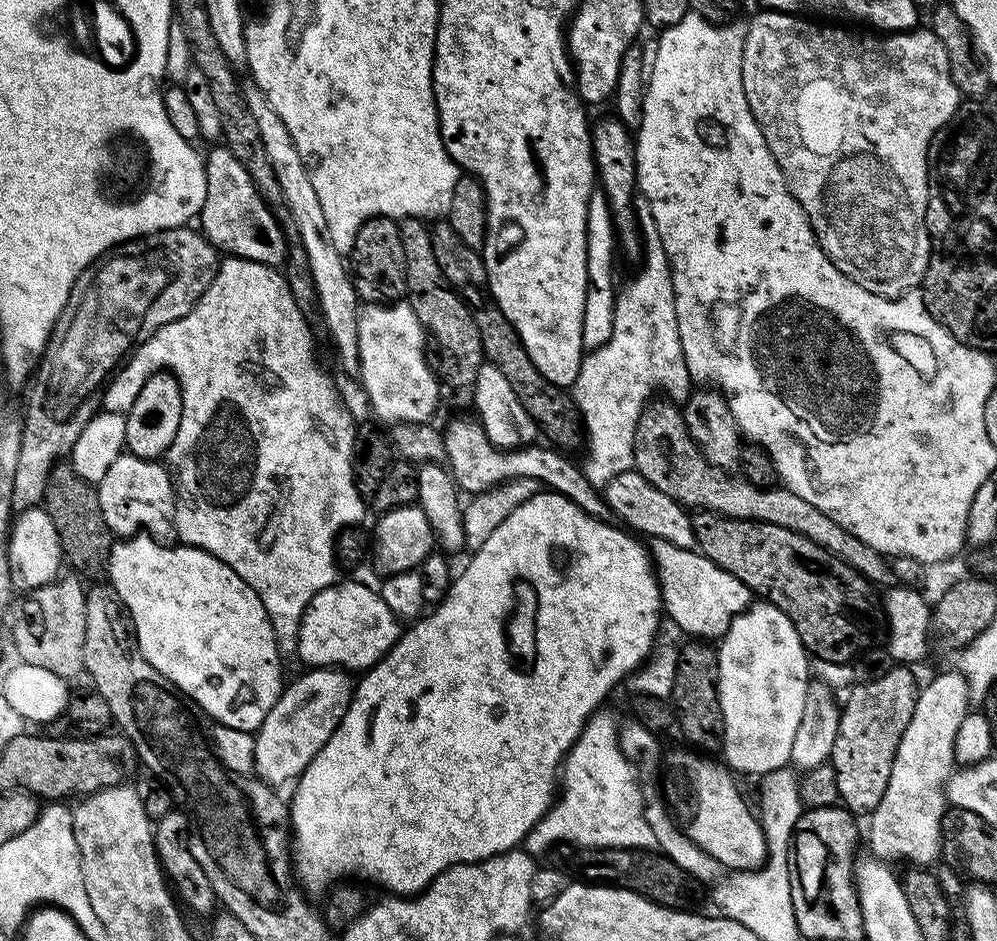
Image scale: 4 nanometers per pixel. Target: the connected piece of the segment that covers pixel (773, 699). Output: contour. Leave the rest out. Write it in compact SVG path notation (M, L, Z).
M753 602L747 610L742 614L738 614L734 618L734 622L730 622L728 633L723 636L719 644L717 696L721 702L722 718L724 719L722 756L724 754L725 757L723 756L723 759L726 761L727 767L731 769L733 773L741 774L740 772L745 772L748 776L763 778L766 773L783 768L791 761L794 734L798 734L798 722L802 722L802 710L806 707L806 690L810 683L810 677L808 677L808 660L810 661L810 653L808 649L805 648L802 638L798 638L798 630L794 630L794 626L790 622L790 618L787 614L782 610L778 610L778 606L767 602Z

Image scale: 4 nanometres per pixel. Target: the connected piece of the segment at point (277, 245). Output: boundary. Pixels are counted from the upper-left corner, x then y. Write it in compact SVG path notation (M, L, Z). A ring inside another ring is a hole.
M216 147L212 153L207 153L204 165L206 202L198 217L199 231L217 250L229 257L253 260L269 266L283 265L290 255L290 244L276 215L260 197L250 174L242 170L242 162L234 158L229 148Z

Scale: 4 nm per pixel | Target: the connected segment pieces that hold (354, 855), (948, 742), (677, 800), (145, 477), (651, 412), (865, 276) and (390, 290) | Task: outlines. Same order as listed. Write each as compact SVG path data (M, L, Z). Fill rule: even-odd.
M541 490L538 494L534 494L534 498L526 498L526 502L522 502L522 506L518 506L518 510L514 510L514 514L510 514L510 518L506 518L506 522L502 522L502 526L498 526L498 530L494 530L494 534L490 534L490 538L486 538L486 542L482 542L482 546L475 549L472 561L465 566L461 572L453 579L452 585L448 588L448 593L439 604L431 609L432 613L421 615L419 619L411 625L409 630L401 631L400 639L396 645L385 654L373 668L367 669L363 673L364 676L355 685L352 693L352 701L346 710L344 717L338 722L338 726L334 730L334 734L330 734L330 742L326 742L326 746L322 746L322 750L318 750L318 754L314 754L314 758L310 762L310 766L306 766L306 770L295 781L296 789L292 792L292 800L290 796L290 855L294 865L294 875L302 885L303 891L308 894L312 892L327 893L337 882L343 881L345 878L354 878L360 872L360 876L364 880L373 880L376 884L381 884L385 888L385 893L395 894L400 898L411 898L429 888L434 882L434 878L438 878L438 874L442 874L447 868L454 864L477 864L480 860L489 860L492 856L498 856L501 852L511 852L517 846L523 845L525 838L528 837L530 829L548 813L549 808L554 803L554 785L558 780L558 773L561 771L565 756L574 746L574 742L582 734L582 730L586 726L586 722L601 707L600 704L618 685L637 668L648 660L652 655L654 645L657 643L656 627L660 624L660 616L662 620L662 601L660 598L660 585L656 579L654 565L650 559L649 553L635 540L635 535L629 534L623 527L611 528L611 523L595 520L590 514L586 514L586 510L579 508L576 503L564 496L560 492L551 490Z
M944 672L937 680L932 680L919 689L917 705L914 706L913 717L897 748L886 792L870 815L872 825L868 828L868 844L872 847L871 855L875 859L885 862L905 860L905 865L908 866L932 866L937 863L935 860L941 855L942 818L946 811L946 781L954 771L955 736L970 713L968 696L970 697L968 681L956 672Z
M696 750L688 751L692 752L676 752L666 760L667 771L668 768L672 771L666 776L666 800L676 823L725 869L761 867L768 856L764 831L757 813L748 809L743 794L736 789L737 777L719 759L716 761L711 755Z
M121 454L106 470L98 491L102 518L106 518L113 537L127 538L145 532L161 544L172 544L177 539L176 497L172 477L163 463Z
M653 398L645 403L634 434L635 470L640 472L642 478L646 478L650 486L657 487L688 510L717 512L720 516L770 522L786 530L794 530L810 538L810 542L818 542L818 546L830 550L830 554L842 558L869 584L892 586L897 583L897 569L888 565L891 563L881 552L874 550L874 546L866 546L862 538L854 538L850 530L838 526L830 514L822 514L818 506L810 506L806 498L798 498L798 494L783 486L759 488L731 471L715 468L700 453L694 438L690 438L681 405L668 398L660 399L664 400Z
M760 10L757 13L752 25L749 23L744 33L742 90L746 90L746 102L750 102L750 110L762 130L762 138L766 138L770 154L774 154L774 162L778 162L778 170L782 170L790 194L808 216L818 245L831 258L837 270L862 286L862 290L870 290L870 294L895 298L919 289L923 285L929 254L932 252L931 236L925 224L929 146L962 103L960 91L954 86L954 78L950 74L950 62L942 42L938 42L928 26L917 26L908 32L881 34L876 30L855 32L852 28L839 28L836 24L819 24L816 21L819 19L795 12Z
M375 216L362 222L350 253L350 271L352 284L365 305L395 304L407 297L406 250L402 250L400 225L393 217Z

